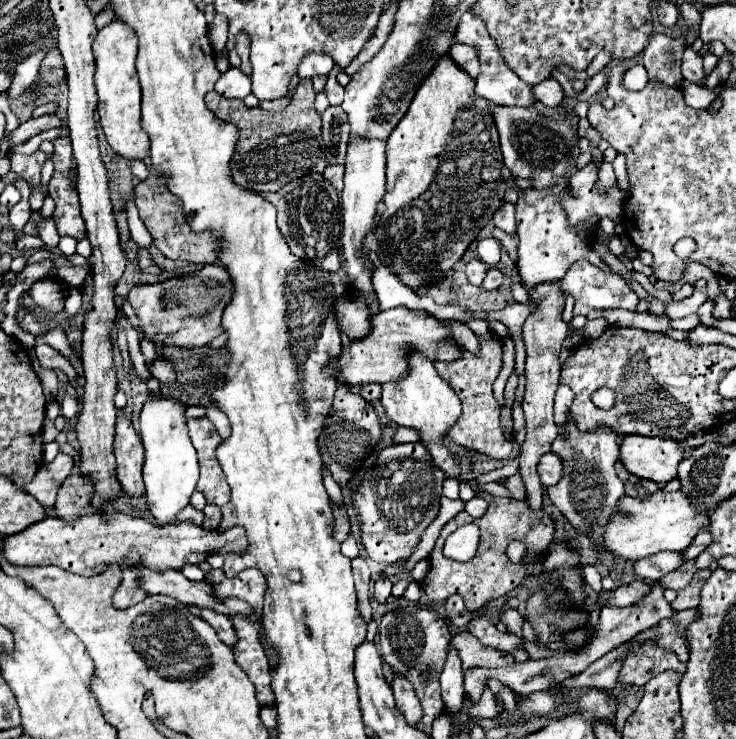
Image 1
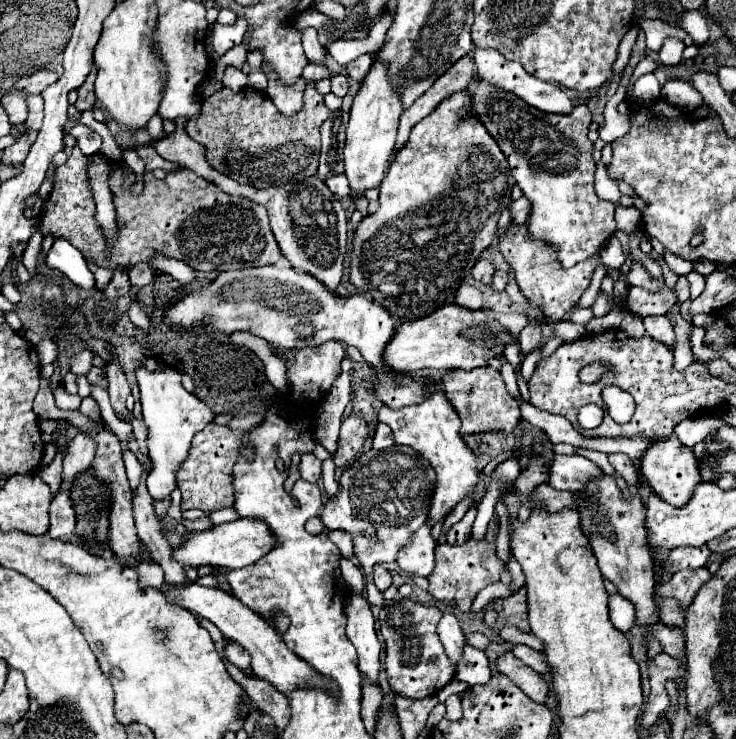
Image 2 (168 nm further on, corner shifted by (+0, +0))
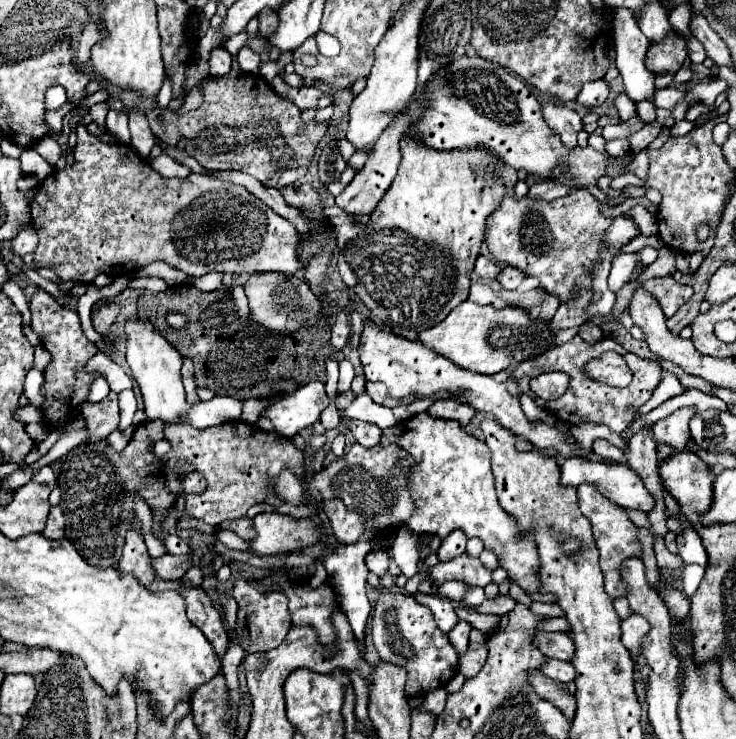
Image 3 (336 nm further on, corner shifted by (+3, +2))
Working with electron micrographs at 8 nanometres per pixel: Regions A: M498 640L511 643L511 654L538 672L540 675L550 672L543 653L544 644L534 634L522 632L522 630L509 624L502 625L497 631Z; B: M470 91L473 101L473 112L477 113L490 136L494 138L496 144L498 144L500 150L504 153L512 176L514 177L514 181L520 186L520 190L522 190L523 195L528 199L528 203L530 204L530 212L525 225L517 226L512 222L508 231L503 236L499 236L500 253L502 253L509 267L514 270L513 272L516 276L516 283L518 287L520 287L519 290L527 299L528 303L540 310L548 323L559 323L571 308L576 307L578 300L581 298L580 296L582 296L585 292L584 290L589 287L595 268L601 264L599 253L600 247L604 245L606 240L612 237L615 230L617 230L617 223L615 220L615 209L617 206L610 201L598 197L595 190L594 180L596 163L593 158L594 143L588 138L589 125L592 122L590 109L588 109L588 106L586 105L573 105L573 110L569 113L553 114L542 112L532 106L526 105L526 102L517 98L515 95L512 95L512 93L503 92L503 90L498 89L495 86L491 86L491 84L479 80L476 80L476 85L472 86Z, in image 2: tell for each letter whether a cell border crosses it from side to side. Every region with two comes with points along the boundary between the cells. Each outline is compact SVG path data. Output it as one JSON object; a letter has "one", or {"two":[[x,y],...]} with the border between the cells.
{"A":{"two":[[511,643],[525,643],[542,651]]},"B":{"two":[[526,224],[532,236],[554,249],[562,267],[570,267],[598,253]]}}

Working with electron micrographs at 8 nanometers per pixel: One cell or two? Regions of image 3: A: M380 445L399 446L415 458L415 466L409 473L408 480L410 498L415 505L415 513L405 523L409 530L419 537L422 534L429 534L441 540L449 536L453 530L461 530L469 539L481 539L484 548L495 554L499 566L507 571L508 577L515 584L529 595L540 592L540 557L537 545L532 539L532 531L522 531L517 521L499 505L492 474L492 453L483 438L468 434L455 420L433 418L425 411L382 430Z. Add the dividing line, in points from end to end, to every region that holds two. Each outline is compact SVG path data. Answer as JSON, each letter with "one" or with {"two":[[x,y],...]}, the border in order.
{"A":"one"}

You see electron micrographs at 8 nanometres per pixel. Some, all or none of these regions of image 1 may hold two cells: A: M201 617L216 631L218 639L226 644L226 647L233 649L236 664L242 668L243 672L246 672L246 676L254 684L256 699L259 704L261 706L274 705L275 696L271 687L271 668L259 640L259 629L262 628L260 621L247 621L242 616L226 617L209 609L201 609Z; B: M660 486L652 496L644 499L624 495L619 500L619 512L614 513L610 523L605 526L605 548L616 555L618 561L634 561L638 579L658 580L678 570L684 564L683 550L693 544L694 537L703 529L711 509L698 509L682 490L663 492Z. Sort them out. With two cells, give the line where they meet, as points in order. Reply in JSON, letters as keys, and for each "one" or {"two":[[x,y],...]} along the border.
{"A":{"two":[[229,617],[228,619],[237,636],[233,649]]},"B":{"two":[[682,551],[660,551],[634,561]]}}

